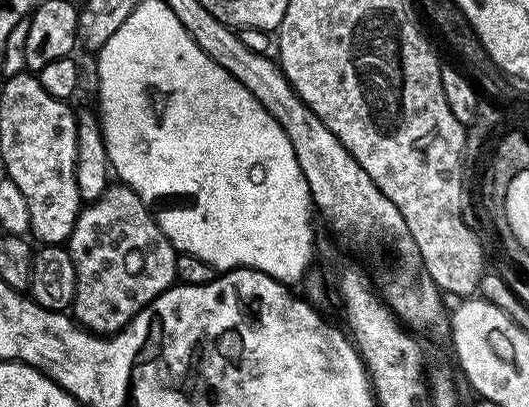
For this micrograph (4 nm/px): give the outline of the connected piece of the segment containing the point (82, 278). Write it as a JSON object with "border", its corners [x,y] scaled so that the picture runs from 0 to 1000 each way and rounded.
{"border":[[[202,455],[180,496],[157,504],[129,587],[136,649],[144,658],[144,727],[136,779],[174,821],[206,826],[234,808],[287,737],[331,700],[333,639],[329,602],[310,580],[302,550],[285,526],[282,504],[250,472],[246,457]]]}

